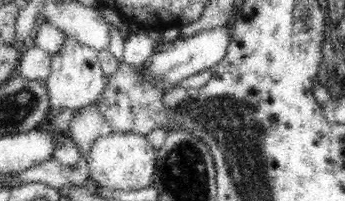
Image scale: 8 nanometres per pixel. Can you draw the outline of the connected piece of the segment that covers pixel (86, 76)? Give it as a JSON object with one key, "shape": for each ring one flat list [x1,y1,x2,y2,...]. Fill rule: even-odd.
{"shape":[[65,36,62,51,51,57,52,71,47,81,49,101,52,111,64,111,64,108,70,108,76,111,76,108,86,109,94,106,94,103,100,99,104,91,105,73,99,65,97,51,72,40,70,36]]}

